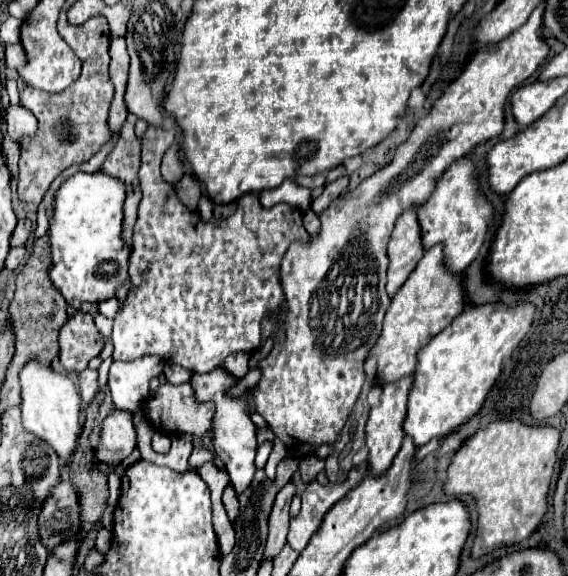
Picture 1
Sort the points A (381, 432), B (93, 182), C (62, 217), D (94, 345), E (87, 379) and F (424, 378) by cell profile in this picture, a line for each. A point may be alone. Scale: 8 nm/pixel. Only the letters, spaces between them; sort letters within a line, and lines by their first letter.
A
B C
D
E
F

